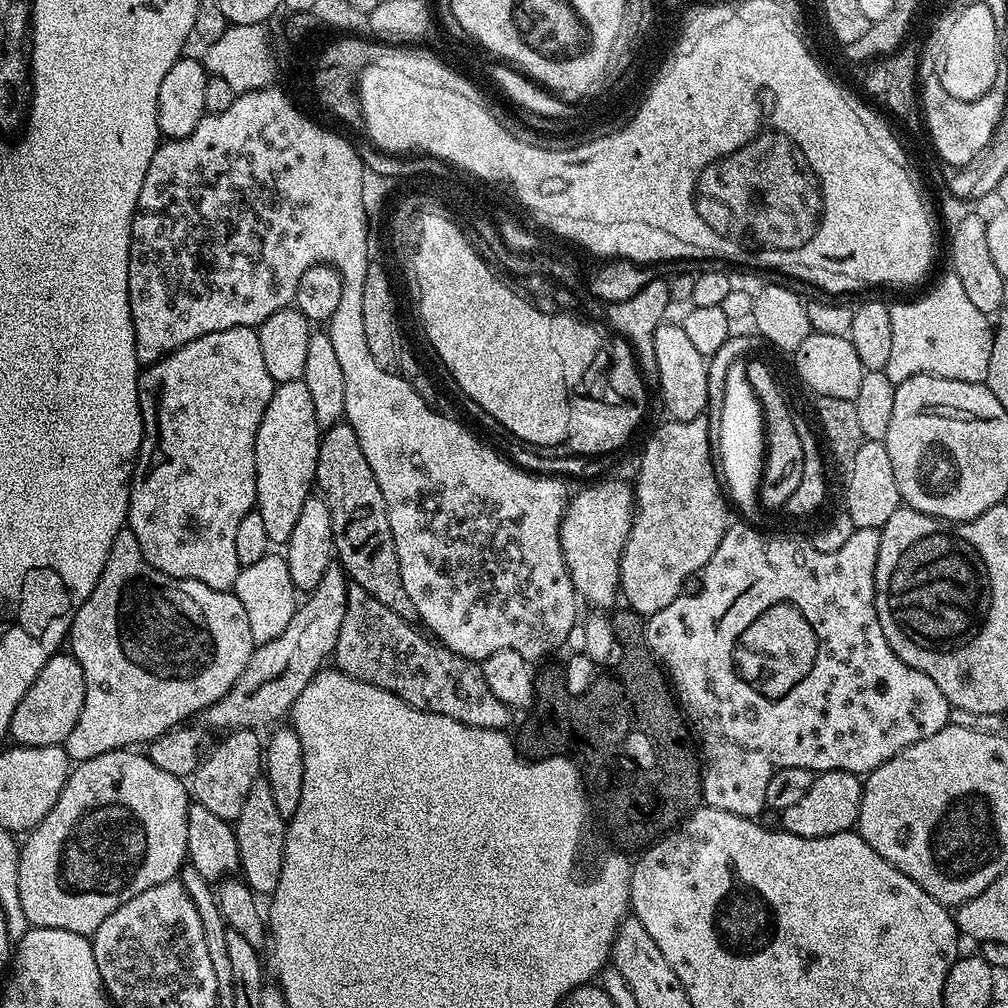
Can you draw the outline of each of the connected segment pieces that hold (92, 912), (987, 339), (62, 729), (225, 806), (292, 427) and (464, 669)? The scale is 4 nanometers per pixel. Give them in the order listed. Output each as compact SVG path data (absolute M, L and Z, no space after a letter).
M117 750L98 754L89 760L81 760L69 771L68 781L50 814L42 818L42 822L27 833L28 841L19 845L18 864L18 896L21 898L22 910L28 919L29 925L37 928L57 928L70 930L79 936L91 937L114 914L118 906L130 902L142 890L150 890L150 886L162 886L167 880L175 880L180 875L180 869L185 867L188 855L186 842L186 826L188 825L188 805L190 792L185 781L174 774L166 773L161 767L156 766L150 757L140 750Z
M955 274L947 275L929 296L909 304L891 305L890 330L894 330L894 343L890 346L890 362L886 362L882 371L896 385L911 376L941 376L971 384L987 381L993 321L966 298L962 282L958 282Z
M71 654L50 657L14 710L14 718L8 727L11 739L16 739L13 741L22 748L63 745L70 730L74 730L74 722L78 722L78 714L82 714L85 698L86 678L76 657Z
M232 730L225 736L228 737L217 748L215 745L204 756L191 777L190 792L195 803L206 806L210 814L218 814L218 818L234 822L238 814L242 814L242 805L246 802L246 794L250 794L250 786L254 786L254 782L261 775L262 740L252 730Z
M303 380L277 384L256 435L256 506L273 545L287 545L302 506L316 479L322 431L315 421L314 403Z
M355 586L349 587L346 618L342 618L342 630L334 653L335 667L355 680L373 684L401 696L410 706L423 712L442 714L471 728L507 729L513 713L502 702L498 702L498 698L494 698L494 694L486 686L483 667L475 660L467 660L464 656L454 654L427 635L419 636L416 628L415 623L398 618L394 610L382 606L382 602L369 596L366 590Z

